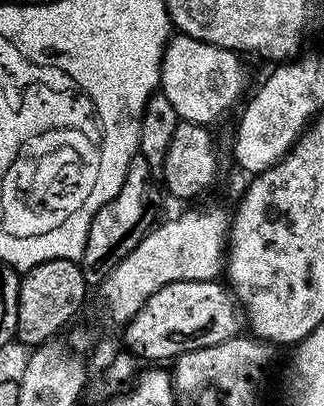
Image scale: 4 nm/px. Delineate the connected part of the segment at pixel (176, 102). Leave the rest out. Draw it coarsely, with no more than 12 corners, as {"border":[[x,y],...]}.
{"border":[[172,34],[161,93],[182,122],[212,125],[244,98],[229,47]]}

